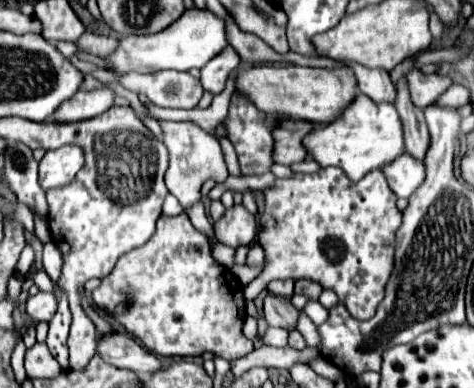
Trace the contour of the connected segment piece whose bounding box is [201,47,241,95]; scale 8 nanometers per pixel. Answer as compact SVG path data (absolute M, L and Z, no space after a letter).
M227 47L219 57L213 57L203 69L201 69L201 85L207 93L219 95L225 89L227 75L241 63L239 55L233 47Z

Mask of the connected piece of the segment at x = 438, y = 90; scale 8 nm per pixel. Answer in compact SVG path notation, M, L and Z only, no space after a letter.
M411 71L405 75L409 85L411 85L411 97L415 101L415 105L419 105L421 109L425 109L427 105L435 103L451 85L453 79L451 77L439 77L439 75L425 75L421 71Z

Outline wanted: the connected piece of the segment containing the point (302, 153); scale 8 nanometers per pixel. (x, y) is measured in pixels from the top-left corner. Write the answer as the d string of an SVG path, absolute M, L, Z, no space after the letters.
M287 119L279 129L275 129L275 161L281 165L293 165L307 159L307 149L303 145L303 137L315 129L309 121L293 121Z

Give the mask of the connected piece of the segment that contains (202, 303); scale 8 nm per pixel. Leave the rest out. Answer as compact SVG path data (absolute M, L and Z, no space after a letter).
M185 211L175 217L161 215L155 235L145 245L131 249L123 257L119 257L115 269L107 277L103 277L101 285L91 293L91 297L99 309L109 313L151 353L163 357L195 357L211 351L227 361L233 361L253 351L253 341L247 339L241 331L245 319L243 289L237 277L211 257L207 237L191 225Z

